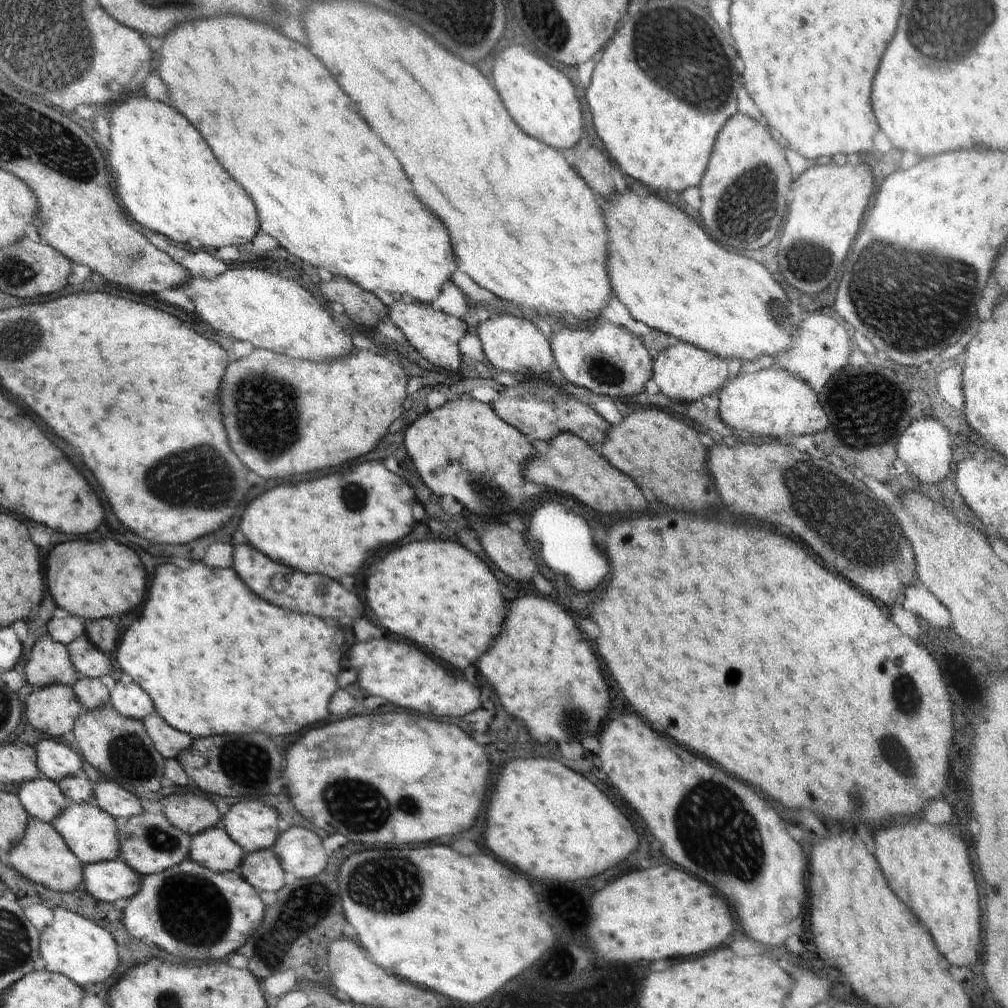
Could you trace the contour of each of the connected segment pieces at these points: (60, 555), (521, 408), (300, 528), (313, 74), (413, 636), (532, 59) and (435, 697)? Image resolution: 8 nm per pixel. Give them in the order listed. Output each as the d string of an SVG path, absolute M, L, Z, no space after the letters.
M114 540L62 542L48 556L48 590L68 614L79 619L100 620L132 612L146 594L146 570L128 546Z
M555 375L519 377L517 386L499 387L498 400L494 400L491 406L504 422L517 428L529 440L549 443L558 434L569 432L598 450L607 439L609 429L612 427L596 414L591 406L566 394L561 389L561 380Z
M356 462L352 466L342 466L342 470L328 476L312 478L308 482L280 484L262 492L248 504L240 522L240 532L246 536L248 545L268 556L272 562L280 562L303 573L318 572L338 578L342 574L354 574L368 558L370 550L394 544L412 530L412 500L414 492L410 486L392 474L382 462Z
M212 16L212 18L196 18L192 22L180 22L168 34L164 36L164 44L158 50L158 76L168 86L168 96L174 108L184 114L184 118L198 128L198 132L204 136L206 144L210 146L212 154L216 156L218 164L230 174L234 182L238 182L250 200L256 206L260 228L278 240L280 246L284 246L290 254L296 254L298 258L312 262L312 266L322 266L334 276L344 276L356 284L360 284L364 290L382 288L386 292L394 294L408 294L406 299L430 304L438 298L442 284L450 278L450 274L456 270L452 250L448 246L448 234L444 234L444 228L438 222L432 222L428 214L424 214L424 208L420 202L416 202L412 186L400 168L400 162L392 156L388 146L372 134L364 118L358 116L356 108L352 106L352 100L340 90L336 80L328 74L328 70L314 58L300 42L290 40L288 36L280 34L276 28L272 28L266 22L250 20L246 16Z
M424 540L396 546L384 558L376 560L366 570L366 600L382 626L388 624L388 630L392 630L394 634L408 636L410 642L430 650L432 656L458 668L474 664L478 660L478 656L498 634L496 630L500 630L504 614L508 610L504 604L504 596L500 594L498 580L492 576L488 566L464 546L442 540Z
M512 44L494 56L492 82L506 110L524 132L552 148L570 148L574 142L578 144L582 128L579 98L576 98L570 80L544 58L520 44Z
M388 638L357 642L350 648L350 666L358 674L358 684L368 694L380 696L400 708L422 712L424 706L424 714L430 712L434 716L450 716L450 718L452 716L462 718L480 708L478 686L464 680L462 674L458 674L456 678L456 674L446 670L444 666L438 668L436 660L432 660L420 648L406 642L394 642Z

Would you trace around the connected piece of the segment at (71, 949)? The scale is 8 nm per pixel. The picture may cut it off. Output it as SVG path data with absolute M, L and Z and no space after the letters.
M62 906L52 908L53 922L39 933L40 957L46 962L45 969L52 973L67 975L80 986L102 984L118 968L116 942L104 928L93 921Z

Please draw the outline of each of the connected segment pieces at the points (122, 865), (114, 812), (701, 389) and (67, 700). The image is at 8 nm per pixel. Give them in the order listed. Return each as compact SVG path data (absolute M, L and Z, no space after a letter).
M122 859L104 860L82 865L81 888L102 902L129 900L140 890L141 876Z
M109 779L94 783L94 796L90 801L107 811L114 819L126 820L126 818L142 814L140 798Z
M676 341L674 346L664 350L653 359L653 378L660 390L672 400L694 402L702 396L722 390L729 383L727 362L712 352L700 350L687 342Z
M50 684L32 692L26 701L28 723L50 738L62 739L62 735L75 728L76 718L87 709L76 698L71 686Z

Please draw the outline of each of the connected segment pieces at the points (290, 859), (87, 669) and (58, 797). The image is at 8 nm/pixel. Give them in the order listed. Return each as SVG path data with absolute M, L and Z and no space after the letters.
M282 826L272 850L284 872L291 872L298 878L320 874L328 862L322 840L302 826Z
M85 634L70 642L67 649L78 674L88 678L102 678L112 674L114 668L110 658L104 656Z
M43 775L22 782L18 786L17 795L29 816L46 824L60 816L60 810L71 804L70 799L60 790L59 784Z

